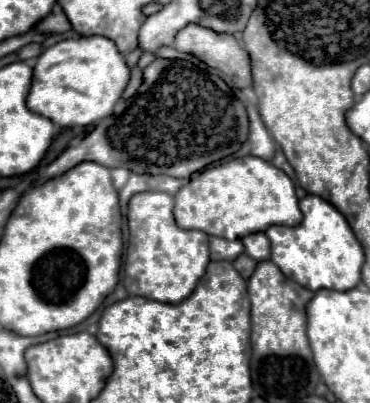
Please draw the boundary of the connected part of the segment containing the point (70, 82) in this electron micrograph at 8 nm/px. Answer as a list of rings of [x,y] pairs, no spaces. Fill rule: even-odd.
[[[103,36],[67,38],[67,40],[53,44],[37,58],[37,64],[33,68],[31,90],[27,96],[27,108],[49,118],[53,124],[57,124],[61,128],[89,126],[91,122],[115,115],[115,112],[121,107],[123,112],[129,106],[129,101],[125,101],[121,97],[127,82],[129,82],[129,68],[109,38],[103,38]]]

